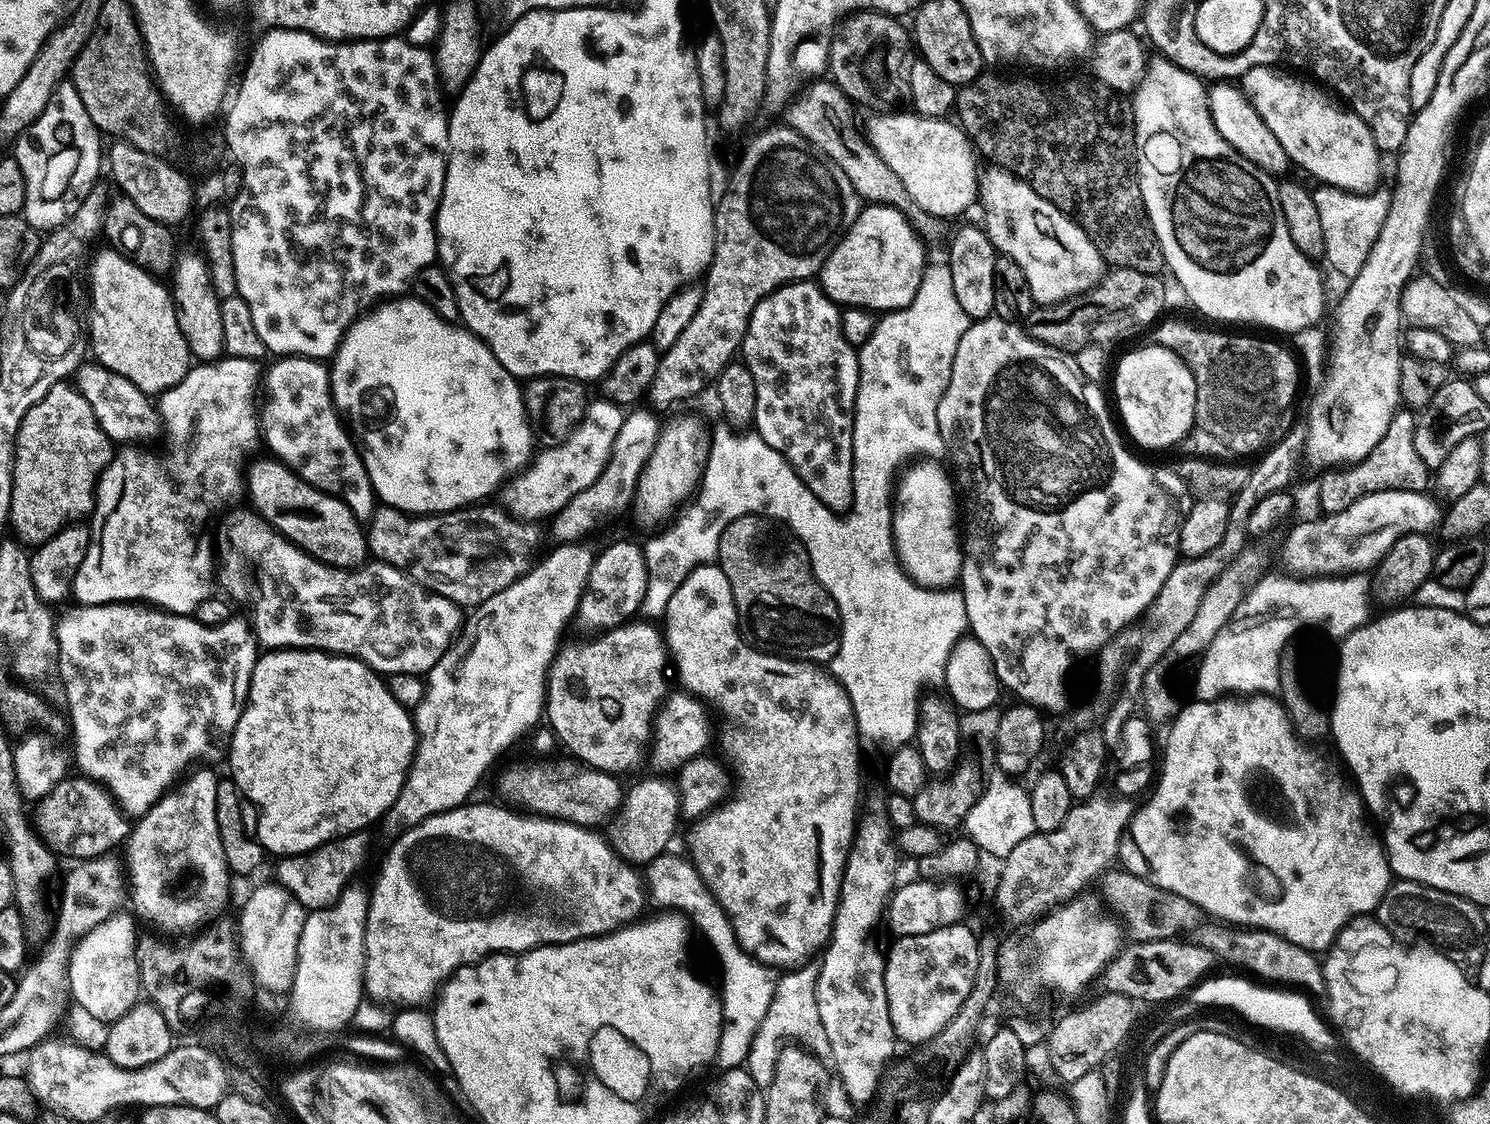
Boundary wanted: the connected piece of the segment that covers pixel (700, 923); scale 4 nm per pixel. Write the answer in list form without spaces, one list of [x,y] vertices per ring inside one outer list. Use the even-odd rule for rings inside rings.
[[[669,850],[654,858],[643,869],[642,883],[646,896],[664,910],[675,910],[683,914],[708,939],[714,955],[720,959],[720,984],[718,995],[724,1011],[722,1034],[718,1038],[718,1050],[715,1063],[721,1064],[721,1069],[741,1067],[750,1054],[750,1042],[754,1042],[754,1034],[758,1034],[758,1026],[762,1026],[762,1018],[766,1018],[766,1010],[770,1010],[770,998],[774,998],[774,990],[778,979],[775,968],[769,968],[761,960],[756,960],[738,942],[722,906],[710,894],[706,882],[692,865],[692,861],[683,855],[675,856],[675,851]]]

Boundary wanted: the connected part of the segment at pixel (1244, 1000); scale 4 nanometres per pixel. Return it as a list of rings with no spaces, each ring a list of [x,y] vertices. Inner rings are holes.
[[[1216,975],[1205,977],[1192,989],[1196,994],[1196,997],[1191,1000],[1193,1005],[1197,1007],[1209,1006],[1209,1008],[1215,1008],[1221,1006],[1222,1002],[1228,1004],[1228,1006],[1234,1004],[1238,1010],[1242,1010],[1246,1016],[1250,1016],[1254,1020],[1262,1020],[1264,1024],[1276,1026],[1276,1029],[1286,1028],[1286,1030],[1300,1032],[1302,1036],[1318,1042],[1318,1047],[1321,1049],[1333,1049],[1335,1047],[1335,1033],[1329,1028],[1326,1022],[1325,1025],[1320,1020],[1312,1008],[1308,1000],[1310,998],[1307,995],[1296,990],[1259,984],[1257,981],[1244,976],[1241,976],[1242,978],[1236,978],[1234,976]],[[1260,1008],[1262,1008],[1262,1018],[1260,1018]]]

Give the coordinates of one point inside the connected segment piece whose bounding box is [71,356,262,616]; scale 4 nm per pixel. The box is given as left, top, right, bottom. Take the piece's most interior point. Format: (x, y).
(149, 543)

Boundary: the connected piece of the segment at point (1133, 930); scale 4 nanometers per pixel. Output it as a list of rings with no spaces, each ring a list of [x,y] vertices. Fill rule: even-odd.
[[[1116,867],[1105,871],[1098,880],[1100,892],[1104,895],[1103,907],[1119,921],[1127,935],[1128,932],[1132,935],[1131,939],[1135,943],[1175,940],[1181,935],[1180,931],[1191,931],[1201,923],[1202,909],[1182,898],[1182,894],[1162,890],[1157,884],[1146,882],[1123,867]]]

